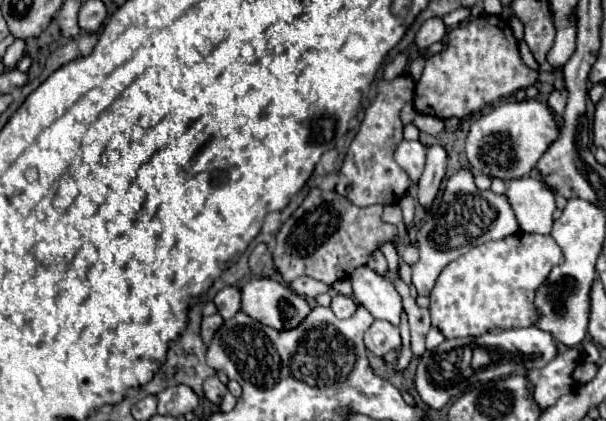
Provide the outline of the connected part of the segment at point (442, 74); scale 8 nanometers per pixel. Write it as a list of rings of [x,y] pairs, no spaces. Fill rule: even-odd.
[[[480,16],[480,18],[470,18],[466,26],[458,26],[446,34],[446,46],[442,52],[430,56],[426,60],[424,72],[420,82],[416,84],[414,90],[414,108],[420,114],[430,114],[440,120],[448,118],[464,118],[470,116],[474,110],[484,108],[486,104],[494,104],[504,96],[510,96],[512,92],[520,88],[528,88],[536,82],[538,72],[528,68],[522,62],[522,56],[518,52],[518,40],[512,36],[510,22],[506,22],[504,16]]]

